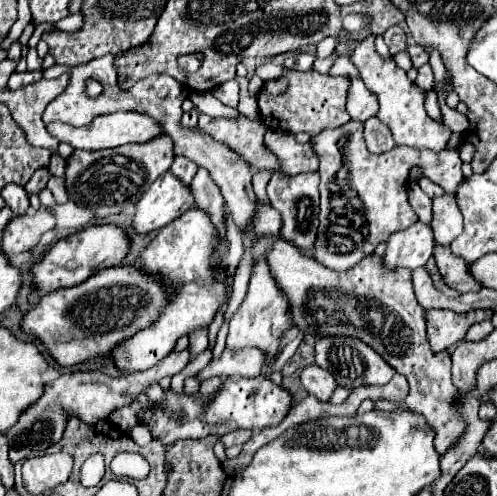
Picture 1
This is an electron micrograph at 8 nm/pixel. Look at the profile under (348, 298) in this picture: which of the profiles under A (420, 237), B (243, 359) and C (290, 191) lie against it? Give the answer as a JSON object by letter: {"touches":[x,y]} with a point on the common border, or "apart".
{"A":{"touches":[395,267]},"B":"apart","C":{"touches":[296,245]}}

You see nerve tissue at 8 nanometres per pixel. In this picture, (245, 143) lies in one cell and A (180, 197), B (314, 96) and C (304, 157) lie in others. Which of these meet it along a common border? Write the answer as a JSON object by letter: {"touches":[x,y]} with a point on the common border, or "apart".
{"A":"apart","B":{"touches":[259,113]},"C":{"touches":[271,149]}}

